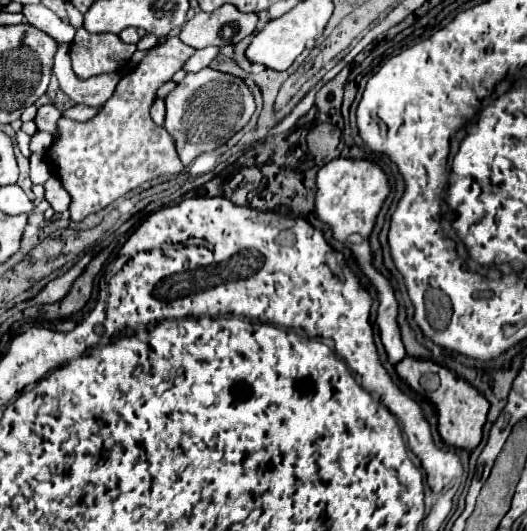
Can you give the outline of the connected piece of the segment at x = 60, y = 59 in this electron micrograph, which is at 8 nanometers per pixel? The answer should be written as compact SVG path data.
M57 44L57 54L55 54L55 62L53 62L53 74L59 80L61 90L77 104L85 104L85 106L103 106L117 82L119 82L119 74L101 74L97 78L89 78L89 80L81 80L77 78L77 74L71 68L71 58L69 58L69 44Z

